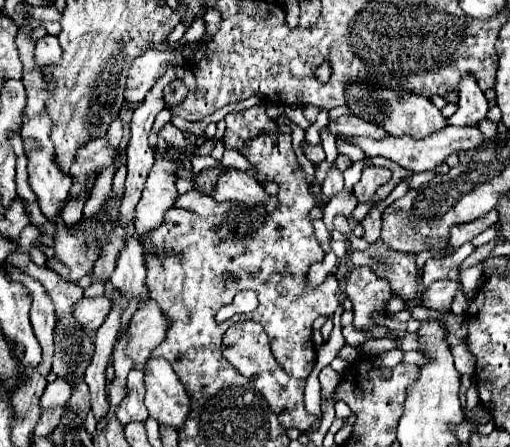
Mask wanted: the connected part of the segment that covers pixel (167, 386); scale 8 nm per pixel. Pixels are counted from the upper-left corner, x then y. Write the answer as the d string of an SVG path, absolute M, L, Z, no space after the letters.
M149 357L145 361L143 375L149 417L161 425L179 429L191 411L191 401L185 387L173 373L173 367L161 357Z

